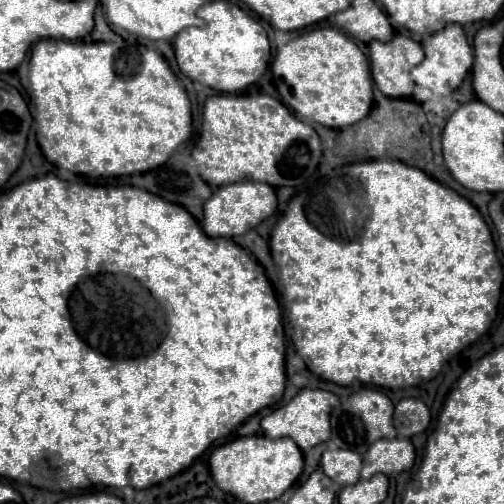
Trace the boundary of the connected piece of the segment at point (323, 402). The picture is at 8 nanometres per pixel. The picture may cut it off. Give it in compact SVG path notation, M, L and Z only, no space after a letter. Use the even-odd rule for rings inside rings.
M302 389L290 403L286 403L284 407L274 409L270 415L266 415L262 419L264 435L270 437L270 439L290 437L298 443L300 449L310 449L318 443L328 441L328 437L330 437L330 413L336 405L340 405L340 399L330 391Z

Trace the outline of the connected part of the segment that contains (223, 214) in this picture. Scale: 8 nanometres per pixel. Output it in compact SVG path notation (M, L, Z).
M240 181L220 187L206 203L204 203L204 221L202 227L208 237L236 237L254 229L258 223L268 219L278 207L276 191L268 183L256 181Z

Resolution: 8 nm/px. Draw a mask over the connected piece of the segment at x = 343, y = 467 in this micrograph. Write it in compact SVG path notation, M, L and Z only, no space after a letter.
M328 449L322 453L322 471L338 485L354 485L360 481L362 457L350 449Z

